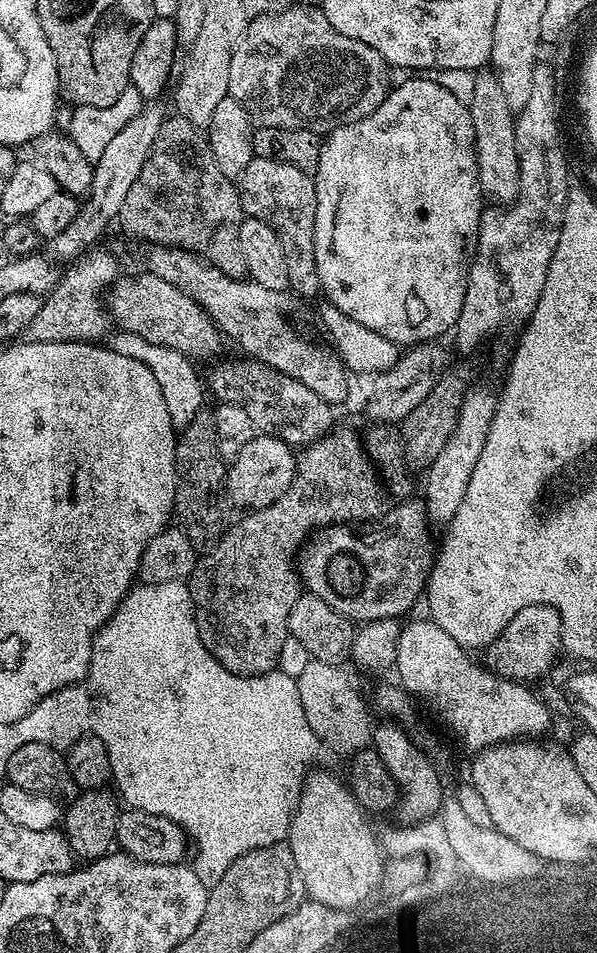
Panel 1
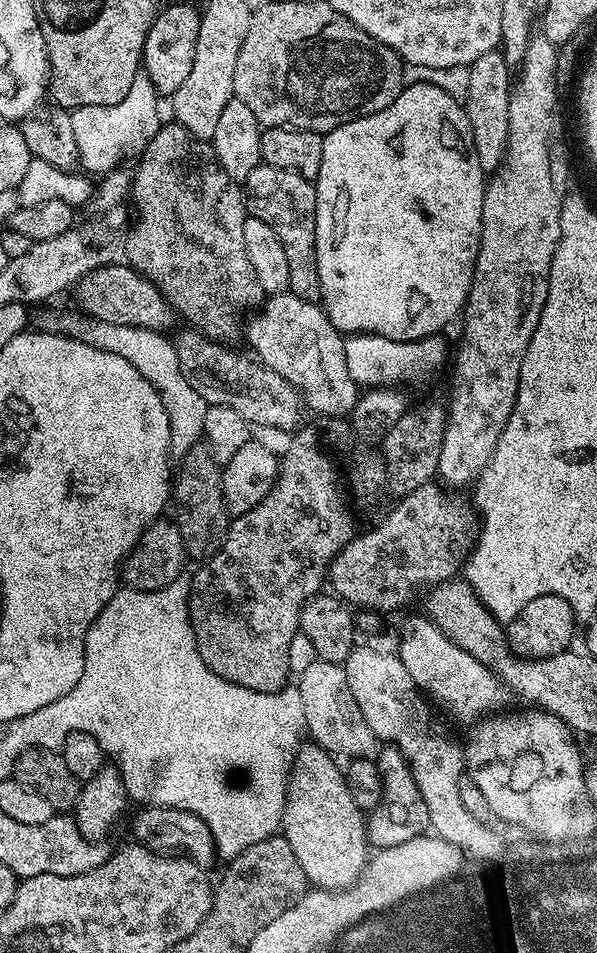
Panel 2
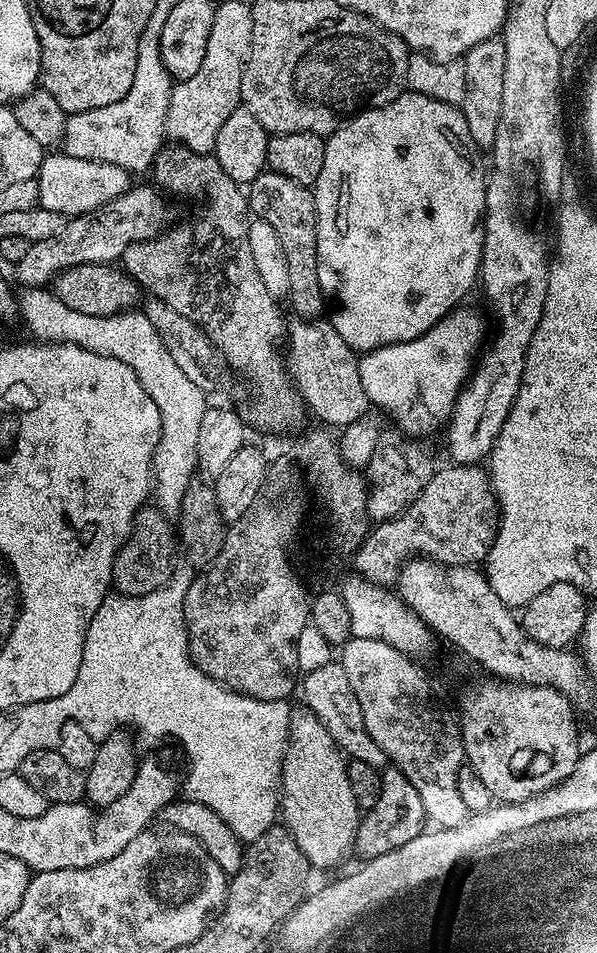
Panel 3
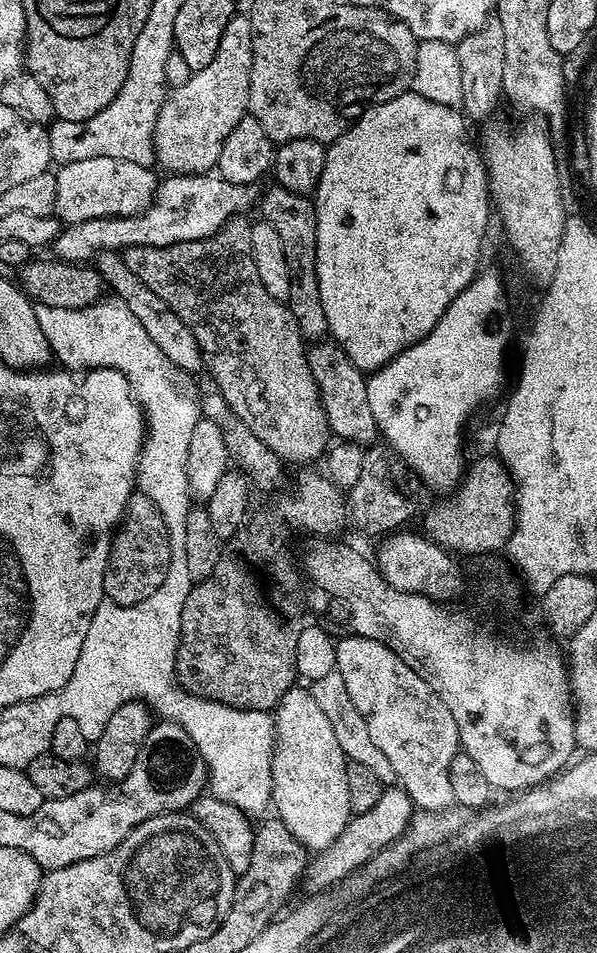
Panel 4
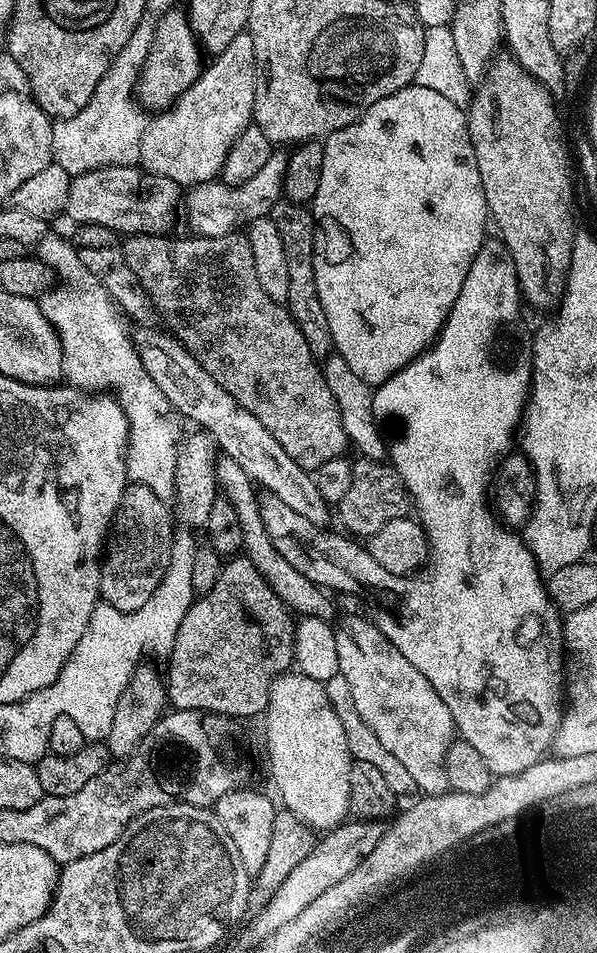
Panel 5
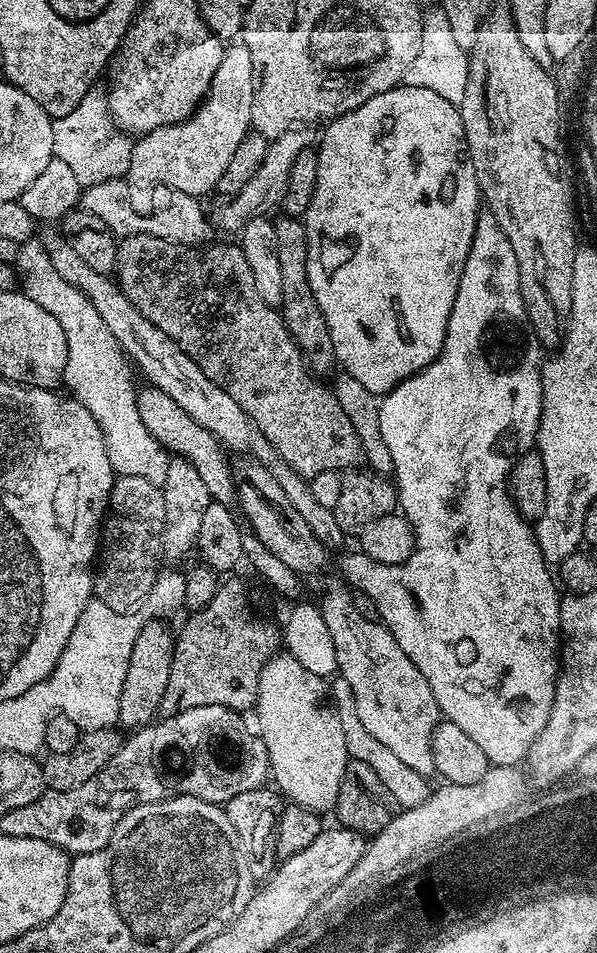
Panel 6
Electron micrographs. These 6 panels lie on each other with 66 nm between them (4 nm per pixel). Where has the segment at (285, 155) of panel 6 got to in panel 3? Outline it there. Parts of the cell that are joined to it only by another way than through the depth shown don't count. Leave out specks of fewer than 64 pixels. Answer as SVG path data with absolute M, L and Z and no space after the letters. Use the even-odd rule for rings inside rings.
M132 186L93 212L65 219L62 230L50 238L33 240L26 250L26 258L14 266L21 289L44 288L51 285L61 272L83 264L112 264L119 261L126 249L143 240L153 240L165 231L164 200L151 187Z

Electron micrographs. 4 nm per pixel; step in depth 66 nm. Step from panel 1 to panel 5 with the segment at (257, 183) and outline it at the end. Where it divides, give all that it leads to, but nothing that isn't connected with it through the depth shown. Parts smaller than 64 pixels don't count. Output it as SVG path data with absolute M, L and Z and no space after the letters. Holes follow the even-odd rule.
M283 198L272 207L270 215L274 226L278 226L278 234L286 250L286 271L290 282L290 294L286 305L288 312L294 318L298 330L302 330L302 338L310 346L313 356L327 357L333 351L330 322L326 322L326 310L322 310L322 298L318 298L312 261L316 241L316 222L305 205L295 204Z

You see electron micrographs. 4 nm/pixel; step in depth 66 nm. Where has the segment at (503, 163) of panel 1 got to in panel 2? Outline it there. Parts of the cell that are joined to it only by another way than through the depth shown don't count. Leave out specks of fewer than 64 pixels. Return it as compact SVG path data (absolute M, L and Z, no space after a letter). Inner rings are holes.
M501 51L487 52L468 66L469 85L463 98L463 106L470 121L474 137L475 153L479 165L486 174L491 174L503 163L509 136L509 94L512 85L510 65L505 62Z

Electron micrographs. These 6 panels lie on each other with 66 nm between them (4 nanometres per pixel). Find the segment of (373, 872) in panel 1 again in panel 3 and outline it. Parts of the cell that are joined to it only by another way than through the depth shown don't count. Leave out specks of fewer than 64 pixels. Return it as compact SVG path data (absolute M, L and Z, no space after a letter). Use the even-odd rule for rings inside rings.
M307 710L292 713L280 786L283 827L292 835L309 865L316 869L342 863L344 855L353 851L362 810L354 802L354 790L350 790L344 753L337 748L334 738L326 734L326 726Z

